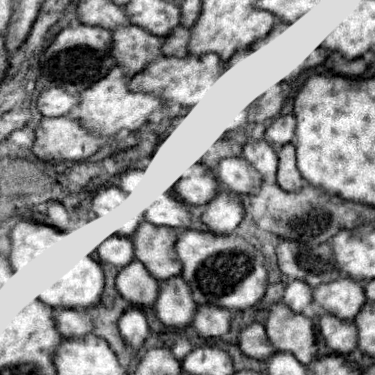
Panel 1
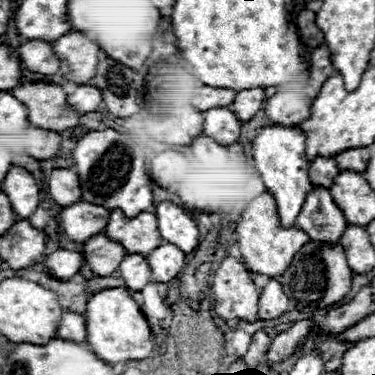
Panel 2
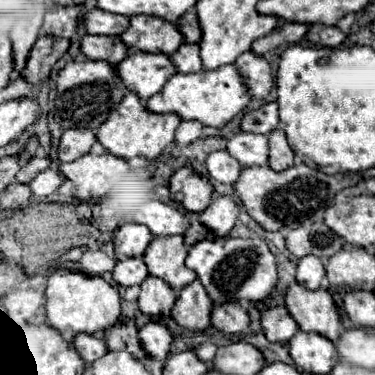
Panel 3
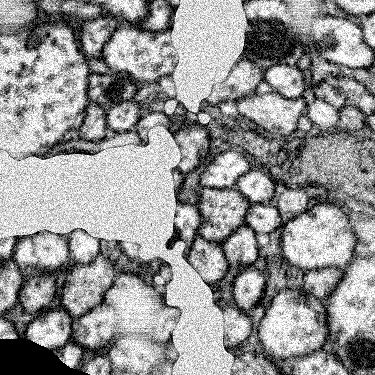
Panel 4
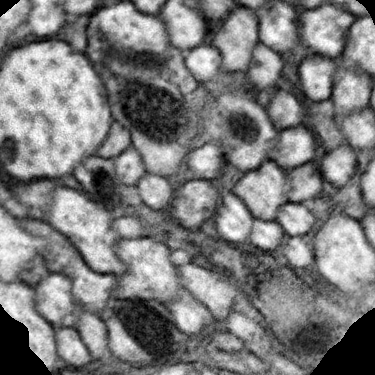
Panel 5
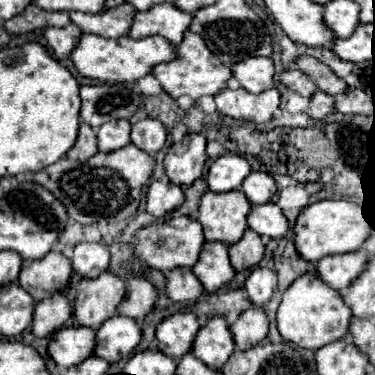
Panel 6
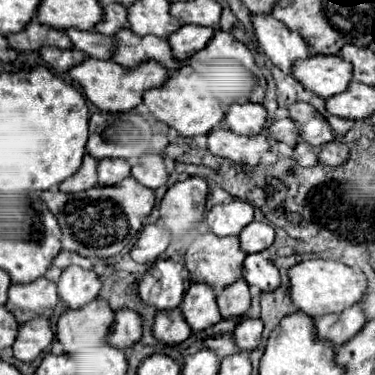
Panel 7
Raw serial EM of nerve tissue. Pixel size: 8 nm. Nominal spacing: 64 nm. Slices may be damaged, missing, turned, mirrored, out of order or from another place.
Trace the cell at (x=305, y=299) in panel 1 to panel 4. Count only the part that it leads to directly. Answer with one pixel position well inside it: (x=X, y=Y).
(x=83, y=246)

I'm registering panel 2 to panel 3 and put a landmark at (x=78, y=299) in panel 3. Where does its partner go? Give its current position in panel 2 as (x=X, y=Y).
(x=122, y=333)

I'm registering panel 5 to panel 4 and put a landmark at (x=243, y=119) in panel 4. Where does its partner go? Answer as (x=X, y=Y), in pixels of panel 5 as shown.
(x=200, y=262)

